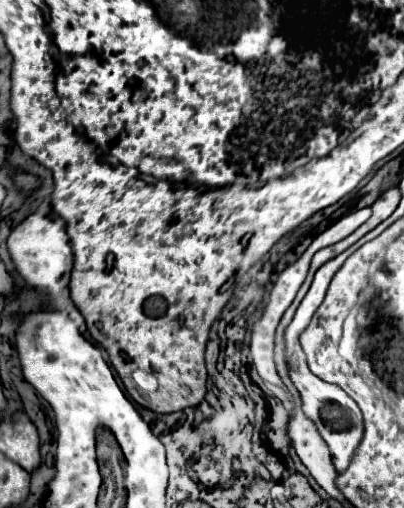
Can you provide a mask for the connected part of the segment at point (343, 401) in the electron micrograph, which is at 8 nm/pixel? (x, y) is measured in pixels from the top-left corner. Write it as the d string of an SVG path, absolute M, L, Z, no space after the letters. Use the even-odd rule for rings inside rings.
M351 246L347 248L343 254L335 256L333 260L329 260L327 264L323 264L317 274L315 274L315 280L307 292L307 296L303 298L303 302L299 304L295 316L293 316L293 322L287 326L285 330L285 360L287 360L287 370L289 370L289 378L291 382L295 384L295 388L299 390L301 394L301 402L303 402L303 414L317 426L321 438L325 440L325 444L329 446L329 452L331 452L331 460L333 460L333 466L337 472L341 470L347 470L349 466L349 458L353 456L353 450L357 450L357 442L361 440L361 434L363 434L363 418L361 418L361 410L359 406L339 388L339 386L333 386L329 382L323 382L321 378L317 378L309 366L307 366L307 360L305 360L305 354L301 350L301 346L297 344L297 338L301 334L301 330L305 330L305 326L309 324L309 318L315 314L319 302L325 298L325 292L327 292L327 286L331 282L331 278L335 276L335 272L343 266L343 262L349 258L349 254L353 254L357 250L357 246Z

